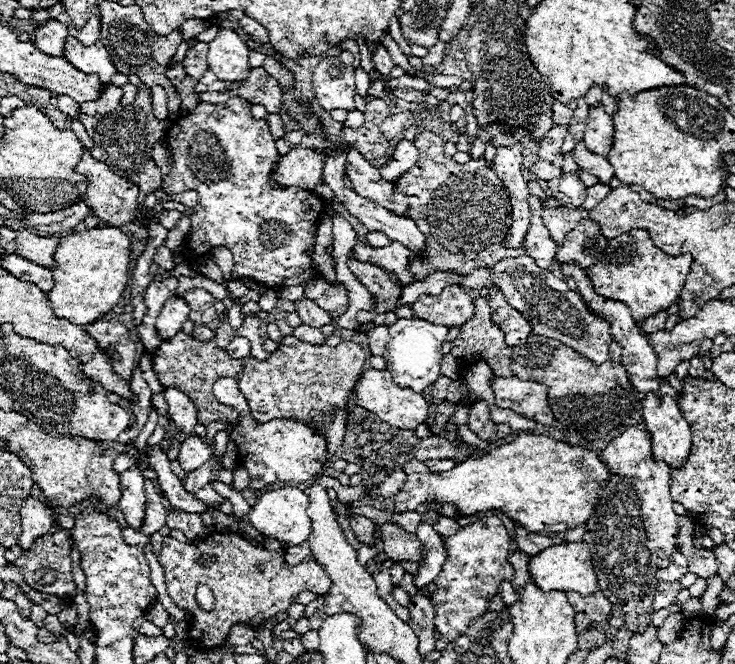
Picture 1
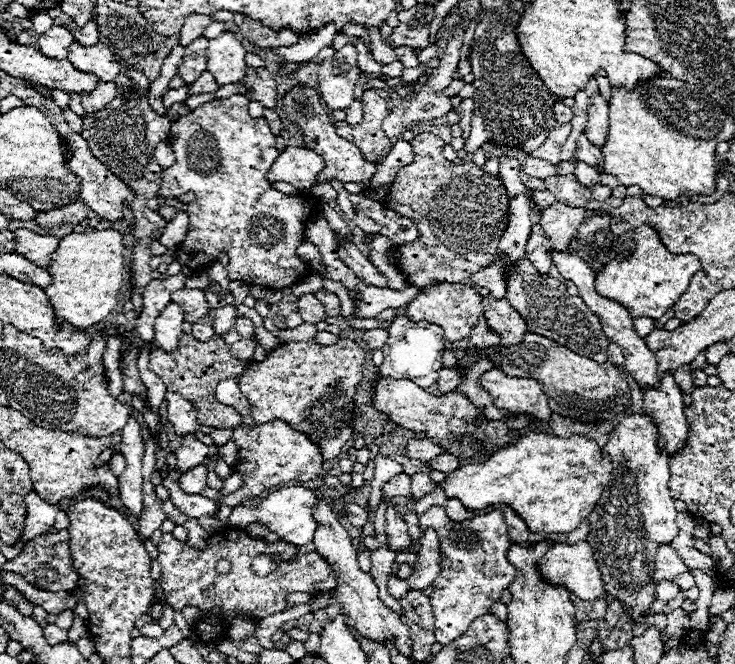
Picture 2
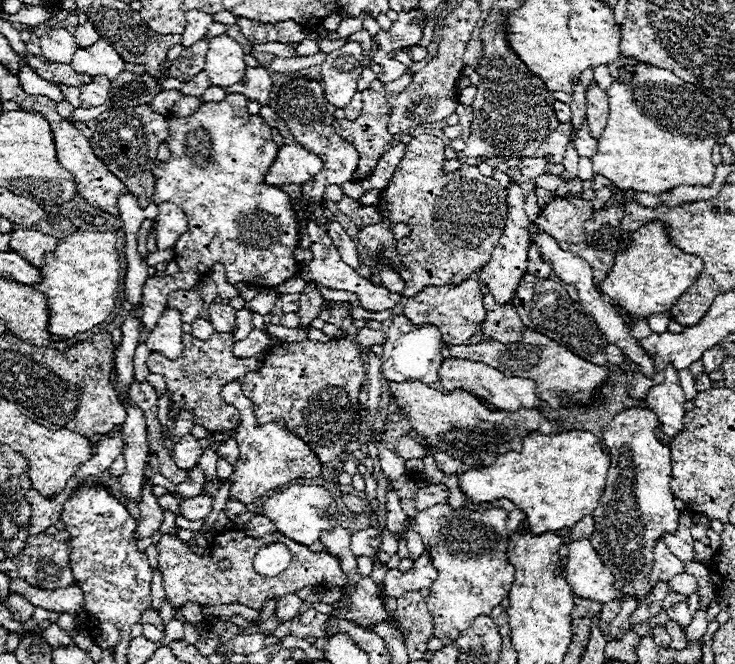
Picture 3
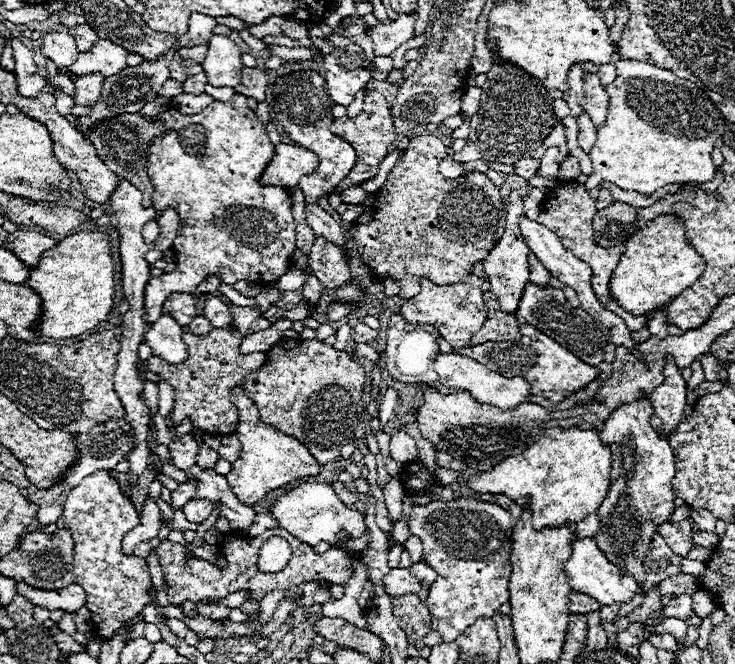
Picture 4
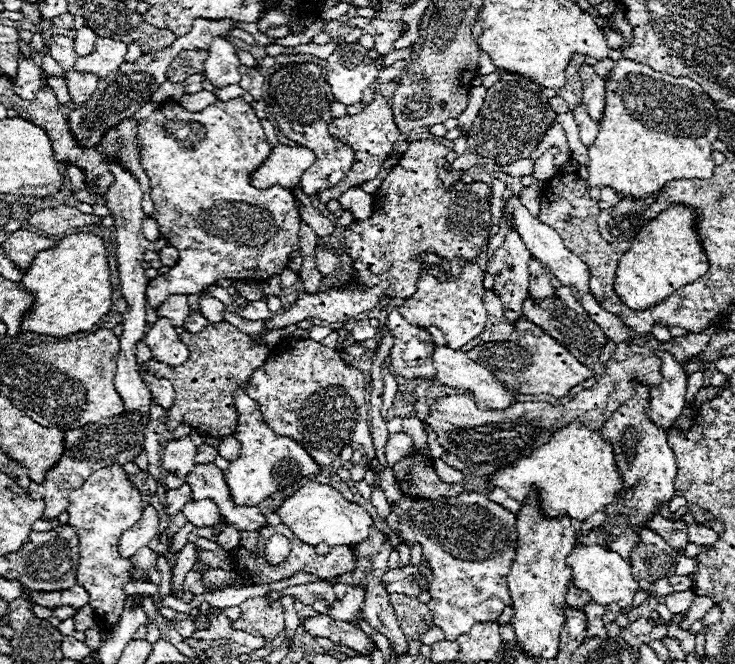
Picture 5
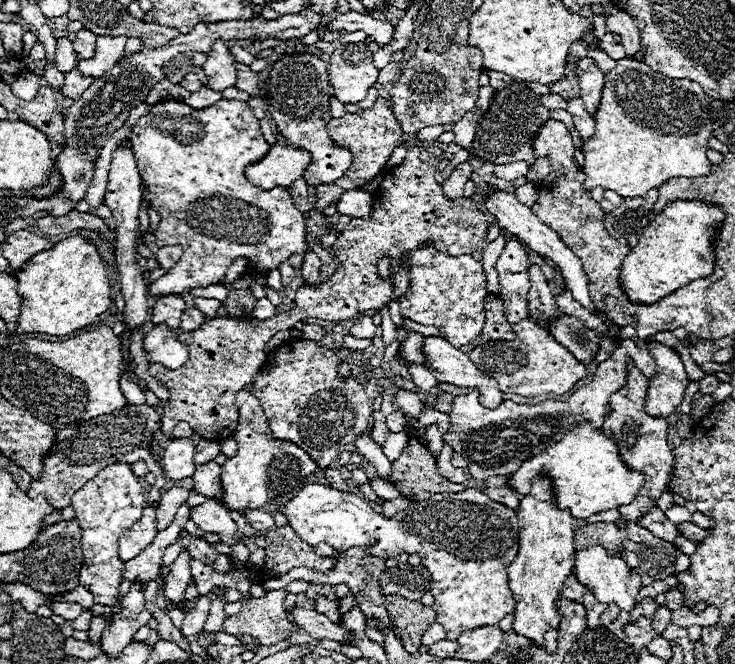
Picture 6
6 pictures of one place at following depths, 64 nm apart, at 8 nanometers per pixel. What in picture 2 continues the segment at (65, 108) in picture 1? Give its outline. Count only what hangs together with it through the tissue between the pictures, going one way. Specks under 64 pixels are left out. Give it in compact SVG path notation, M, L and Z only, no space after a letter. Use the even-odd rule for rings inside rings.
M30 84L30 86L34 86L34 88L38 88L38 90L42 90L42 94L50 94L56 102L58 102L58 106L64 110L64 108L68 108L68 102L70 102L70 96L68 94L64 94L62 90L48 90L48 88L42 88L42 86L38 86L38 84Z

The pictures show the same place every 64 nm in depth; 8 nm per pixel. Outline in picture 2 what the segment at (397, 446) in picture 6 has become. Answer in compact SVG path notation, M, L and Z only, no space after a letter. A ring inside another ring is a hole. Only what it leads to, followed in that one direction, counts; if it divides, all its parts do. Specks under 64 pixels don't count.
M422 438L422 440L410 440L406 446L406 454L414 460L420 462L430 462L432 458L444 454L446 450L442 450L442 446L436 446L430 438Z

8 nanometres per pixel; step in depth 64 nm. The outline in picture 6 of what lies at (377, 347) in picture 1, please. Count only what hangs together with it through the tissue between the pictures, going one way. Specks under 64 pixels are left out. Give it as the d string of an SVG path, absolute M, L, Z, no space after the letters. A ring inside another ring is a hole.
M360 316L354 320L352 328L350 328L350 334L354 338L374 338L378 332L378 326L372 324L372 318L370 316Z

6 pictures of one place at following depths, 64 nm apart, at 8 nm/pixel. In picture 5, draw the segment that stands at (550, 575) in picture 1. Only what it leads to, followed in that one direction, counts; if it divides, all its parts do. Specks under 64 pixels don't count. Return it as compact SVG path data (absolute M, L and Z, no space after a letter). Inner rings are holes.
M576 544L570 558L568 558L568 566L572 568L572 582L574 586L578 586L580 590L586 590L596 604L612 604L616 602L620 608L626 608L632 604L634 594L640 590L638 582L632 576L630 566L614 552L608 552L606 548L592 544L592 546L580 546Z

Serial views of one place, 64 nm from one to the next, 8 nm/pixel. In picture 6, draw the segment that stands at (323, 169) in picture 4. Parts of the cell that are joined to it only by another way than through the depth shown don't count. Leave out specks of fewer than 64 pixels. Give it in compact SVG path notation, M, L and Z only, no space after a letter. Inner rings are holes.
M300 54L300 56L282 56L276 64L272 64L270 76L266 80L266 108L278 128L278 132L288 138L296 148L308 150L312 154L312 164L304 170L304 180L310 186L318 186L318 184L334 184L336 180L340 180L346 170L352 166L352 152L338 146L334 140L330 140L328 136L328 122L330 122L330 98L334 96L334 90L330 86L328 80L328 68L326 64L314 56L314 54Z

